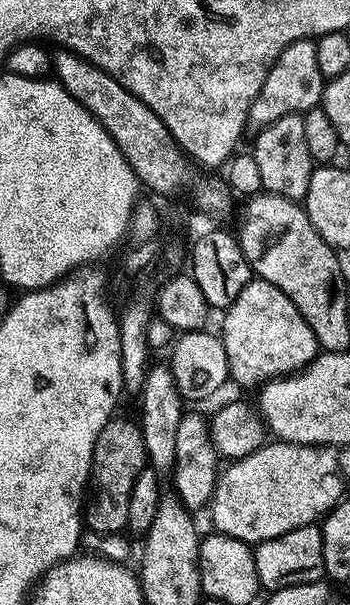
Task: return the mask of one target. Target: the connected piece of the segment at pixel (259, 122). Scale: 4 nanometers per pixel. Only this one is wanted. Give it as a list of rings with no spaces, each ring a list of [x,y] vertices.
[[[306,39],[292,41],[277,56],[277,62],[267,71],[267,79],[263,79],[263,87],[259,95],[255,95],[255,103],[251,103],[248,128],[253,131],[266,129],[275,119],[283,119],[283,115],[300,113],[316,109],[321,104],[321,93],[325,89],[325,77],[319,71],[319,59],[315,56],[316,40]]]

